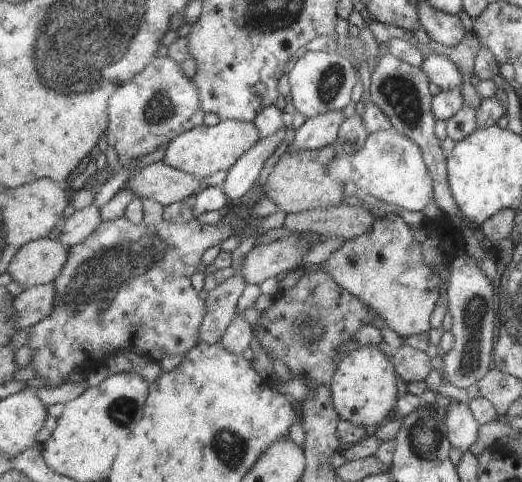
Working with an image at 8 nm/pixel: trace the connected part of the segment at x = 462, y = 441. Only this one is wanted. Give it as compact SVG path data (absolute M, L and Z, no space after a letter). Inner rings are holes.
M460 402L449 405L446 408L444 423L451 446L459 448L463 453L469 450L477 438L480 424L473 418L468 405Z

